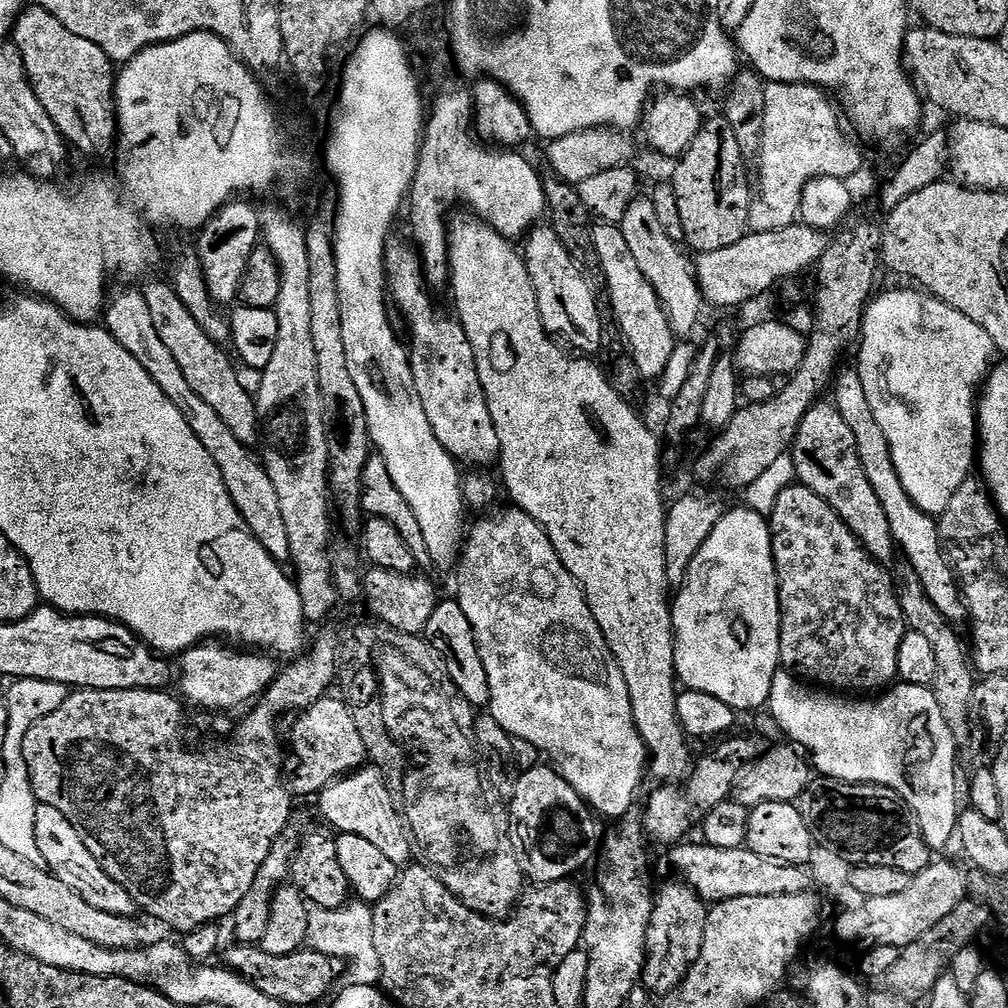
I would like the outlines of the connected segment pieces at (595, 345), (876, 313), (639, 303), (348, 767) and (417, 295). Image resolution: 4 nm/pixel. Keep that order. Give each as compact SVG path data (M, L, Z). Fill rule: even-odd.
M550 226L537 227L528 233L524 246L522 255L525 264L528 265L530 282L534 286L545 330L553 337L559 338L565 345L573 344L577 348L575 349L577 353L599 353L602 326L596 305L598 298L592 293L590 286L586 286L578 266L570 262L570 254L566 254L566 246L562 246L558 234Z
M920 290L915 291L884 292L881 296L879 293L873 295L872 299L868 301L864 309L864 321L860 326L862 339L858 344L858 348L860 347L858 371L862 378L862 390L866 390L866 398L874 410L874 419L886 433L886 442L890 442L894 470L898 470L898 478L902 478L902 486L906 490L906 494L915 502L917 508L922 509L930 517L938 518L946 510L946 506L950 506L950 498L954 498L958 486L962 486L964 479L969 477L971 472L968 471L971 468L973 471L974 468L974 457L978 452L978 389L983 385L990 371L994 349L990 334L986 334L986 330L982 330L982 326L978 326L978 322L970 322L970 318L966 318L966 314L954 310L949 304L937 300L931 294L925 294Z
M597 223L593 227L594 250L598 250L598 262L604 275L607 299L612 301L612 309L616 315L616 323L622 330L624 342L632 353L641 377L645 381L655 381L661 377L674 354L678 337L672 331L666 310L646 274L638 266L634 254L630 254L630 246L626 246L626 238L622 238L622 230L615 224Z
M325 698L313 704L299 717L292 732L292 752L298 762L296 778L289 781L289 789L295 797L315 797L337 778L354 773L365 763L369 755L358 732L353 709L343 699Z
M389 243L384 251L384 271L387 291L391 299L392 296L396 299L412 331L410 359L414 386L418 386L418 398L422 398L434 438L438 438L453 460L461 465L473 464L476 467L473 469L488 470L500 459L498 430L494 430L494 418L490 418L490 406L478 378L478 366L466 330L451 315L443 316L428 297L430 289L424 282L420 253L411 243Z

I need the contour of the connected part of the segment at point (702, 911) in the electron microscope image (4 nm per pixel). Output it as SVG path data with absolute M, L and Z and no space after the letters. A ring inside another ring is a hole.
M672 878L669 884L659 885L655 893L653 917L646 934L647 961L642 973L650 987L669 990L680 987L689 968L700 957L702 942L706 938L708 910L709 905L683 880Z

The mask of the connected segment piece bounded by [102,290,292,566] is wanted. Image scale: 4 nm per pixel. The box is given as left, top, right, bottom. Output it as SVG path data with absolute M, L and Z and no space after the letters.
M143 291L114 292L111 293L102 313L103 327L107 328L108 333L116 339L118 346L130 350L130 354L138 358L146 374L150 374L150 378L154 378L154 382L158 384L158 390L162 390L162 394L166 394L166 398L170 398L170 402L174 402L174 406L182 410L182 418L190 422L190 430L198 434L198 442L206 446L210 458L214 458L218 470L222 470L222 482L226 482L226 490L238 514L242 514L248 533L258 538L258 542L262 542L270 558L277 560L281 566L287 565L292 559L290 538L286 538L286 522L282 522L278 493L270 482L270 474L258 456L256 460L255 454L252 453L253 449L247 444L238 442L238 438L230 434L230 426L226 426L226 422L218 418L218 413L210 406L206 406L206 402L202 402L202 398L198 398L194 390L190 390L190 385L182 375L177 360L170 354L169 348L162 343L162 338L158 338L158 329L155 328L150 310L146 306Z

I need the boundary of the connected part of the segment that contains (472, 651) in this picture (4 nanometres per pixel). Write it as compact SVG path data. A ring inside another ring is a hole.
M441 599L437 603L434 614L430 614L430 622L426 622L422 636L438 654L446 674L452 679L454 686L458 686L462 698L466 698L466 702L472 705L473 709L484 710L488 708L490 698L490 682L486 678L486 666L482 666L482 654L474 638L474 626L470 626L470 618L466 618L459 599L451 599Z

